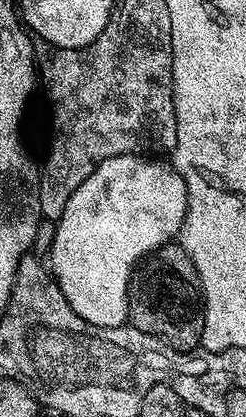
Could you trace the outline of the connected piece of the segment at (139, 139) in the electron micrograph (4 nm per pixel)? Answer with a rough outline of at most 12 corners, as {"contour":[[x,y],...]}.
{"contour":[[37,40],[52,138],[40,212],[59,221],[106,159],[176,145],[172,65]]}

